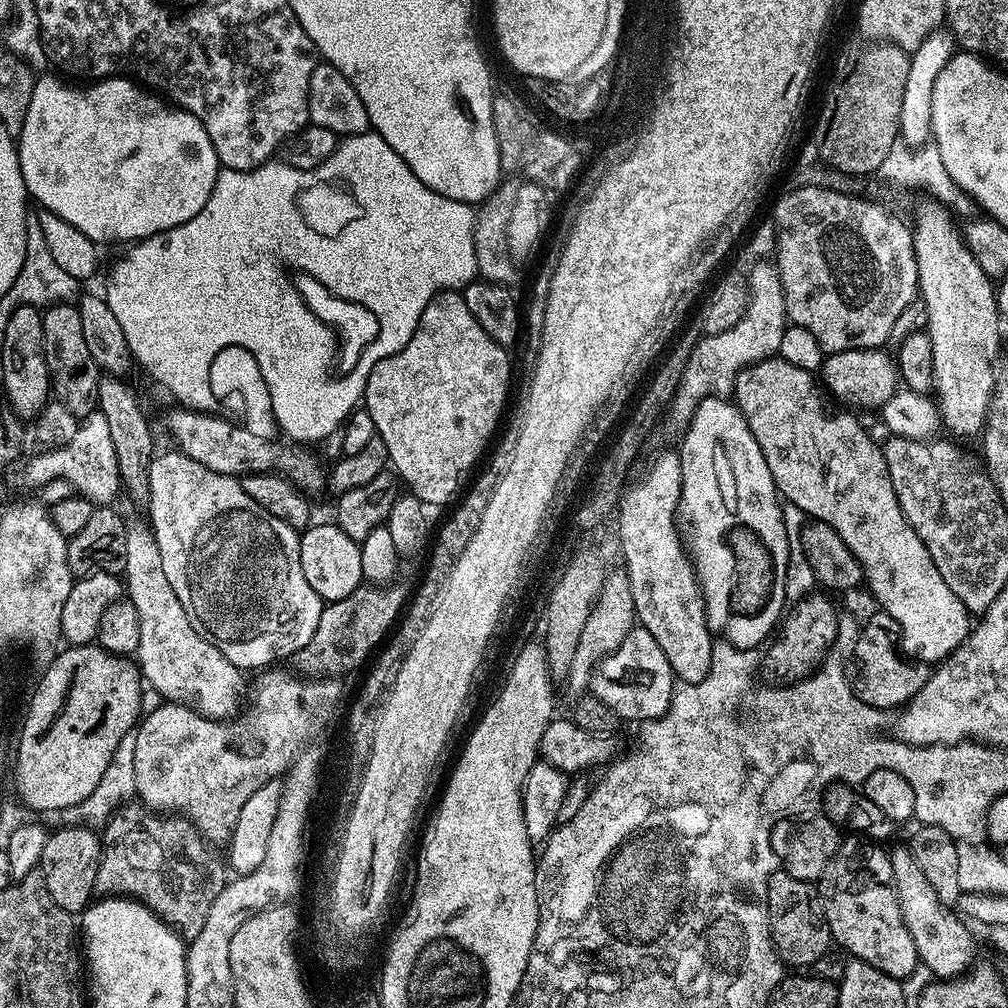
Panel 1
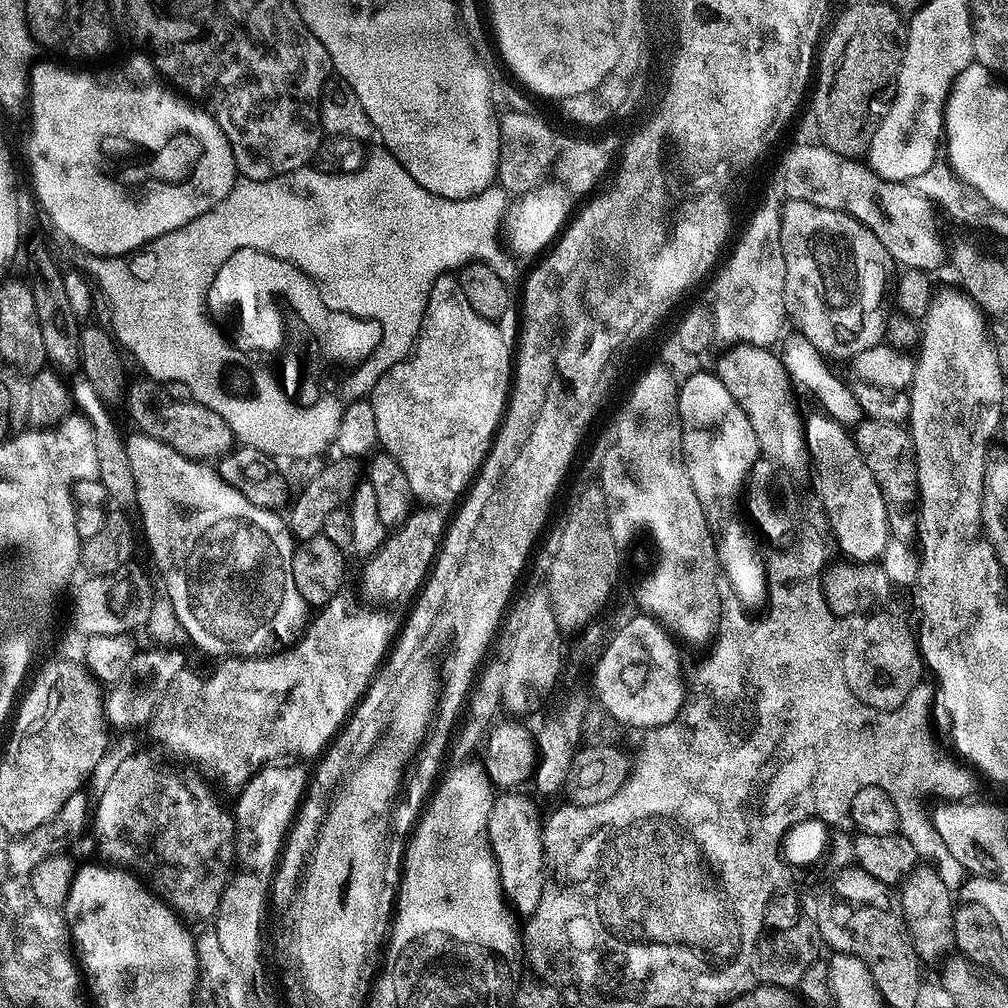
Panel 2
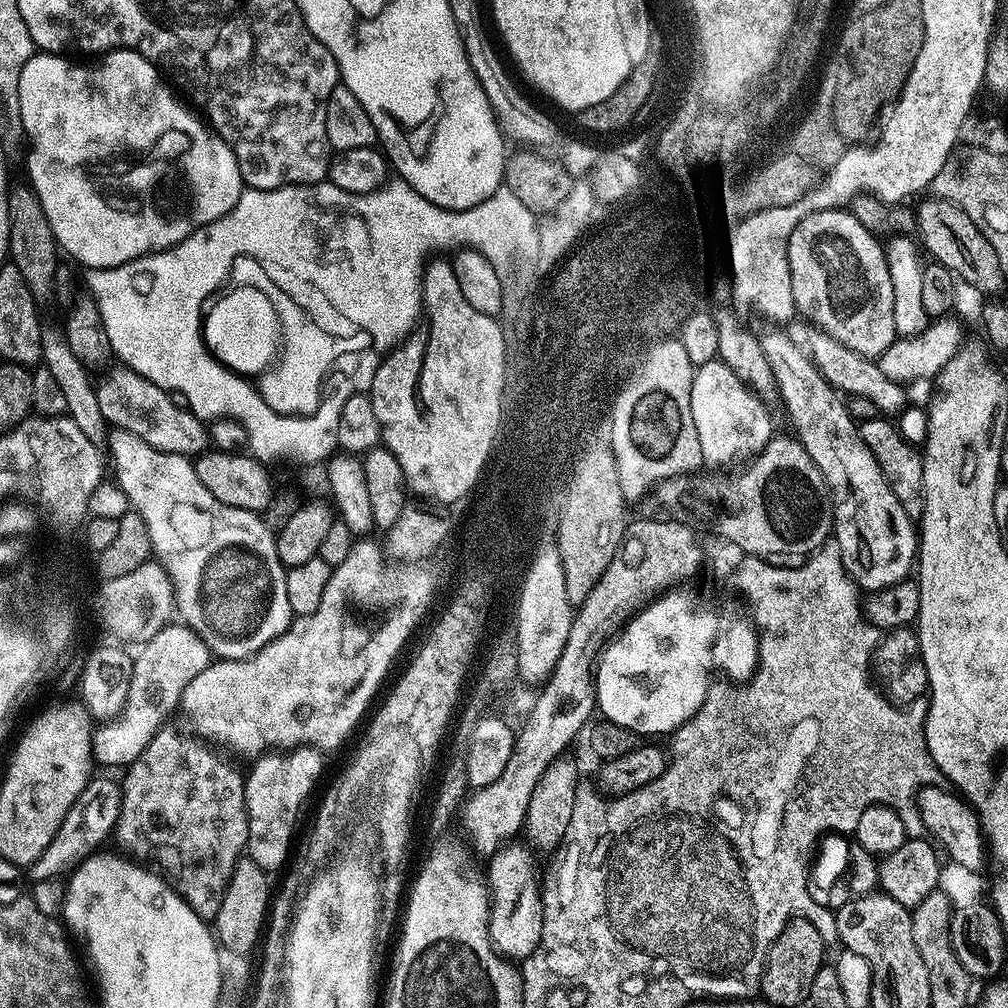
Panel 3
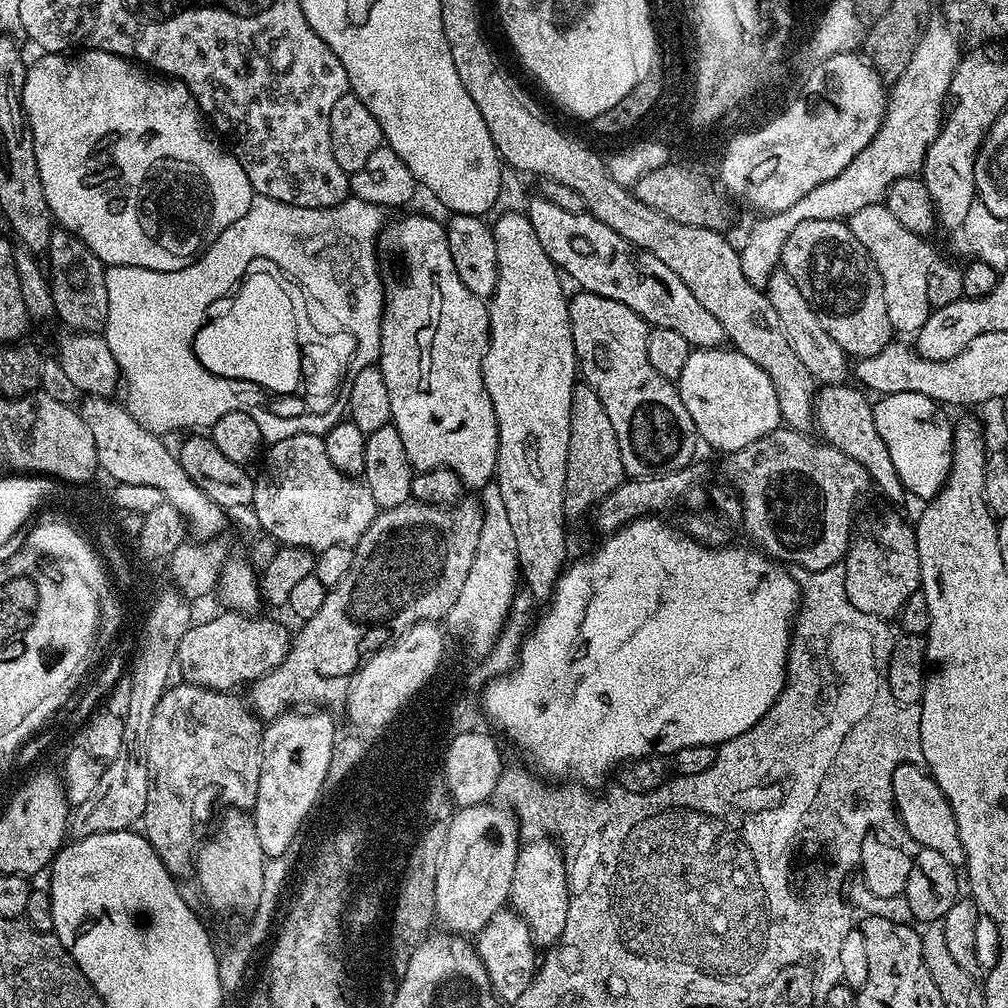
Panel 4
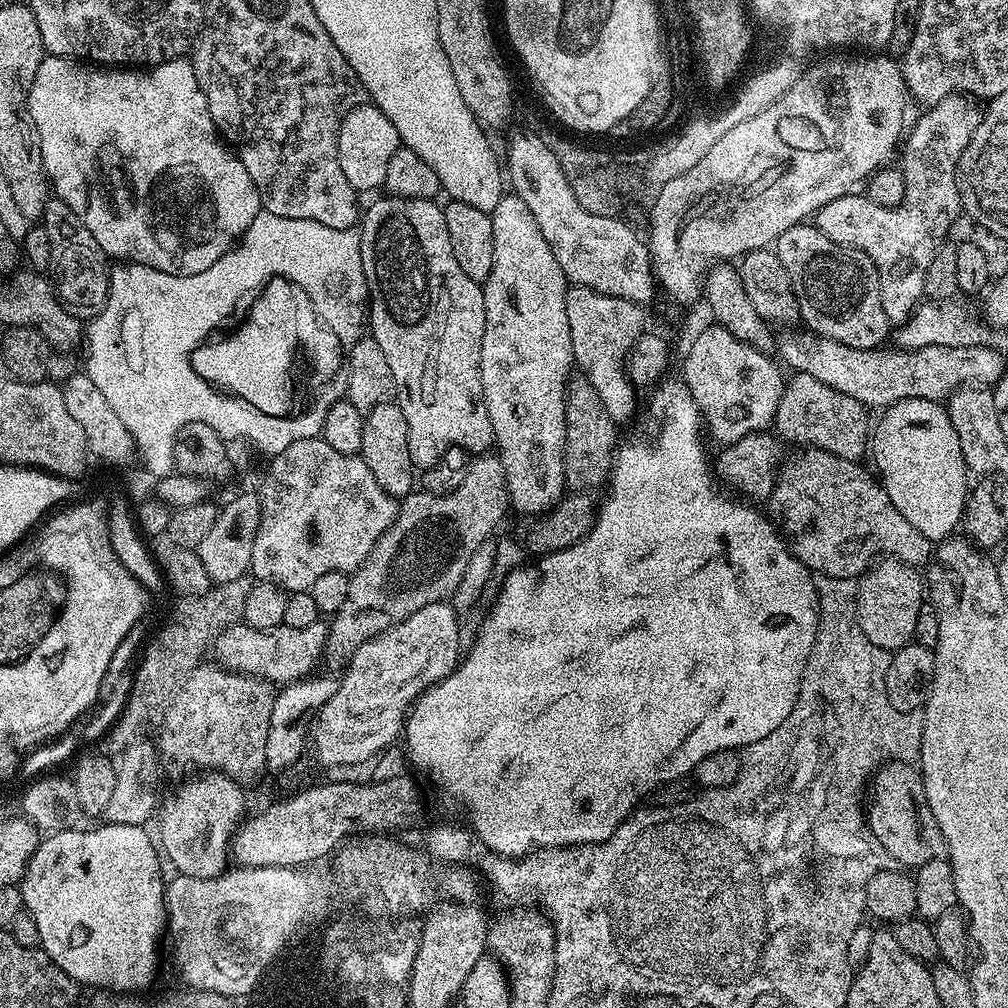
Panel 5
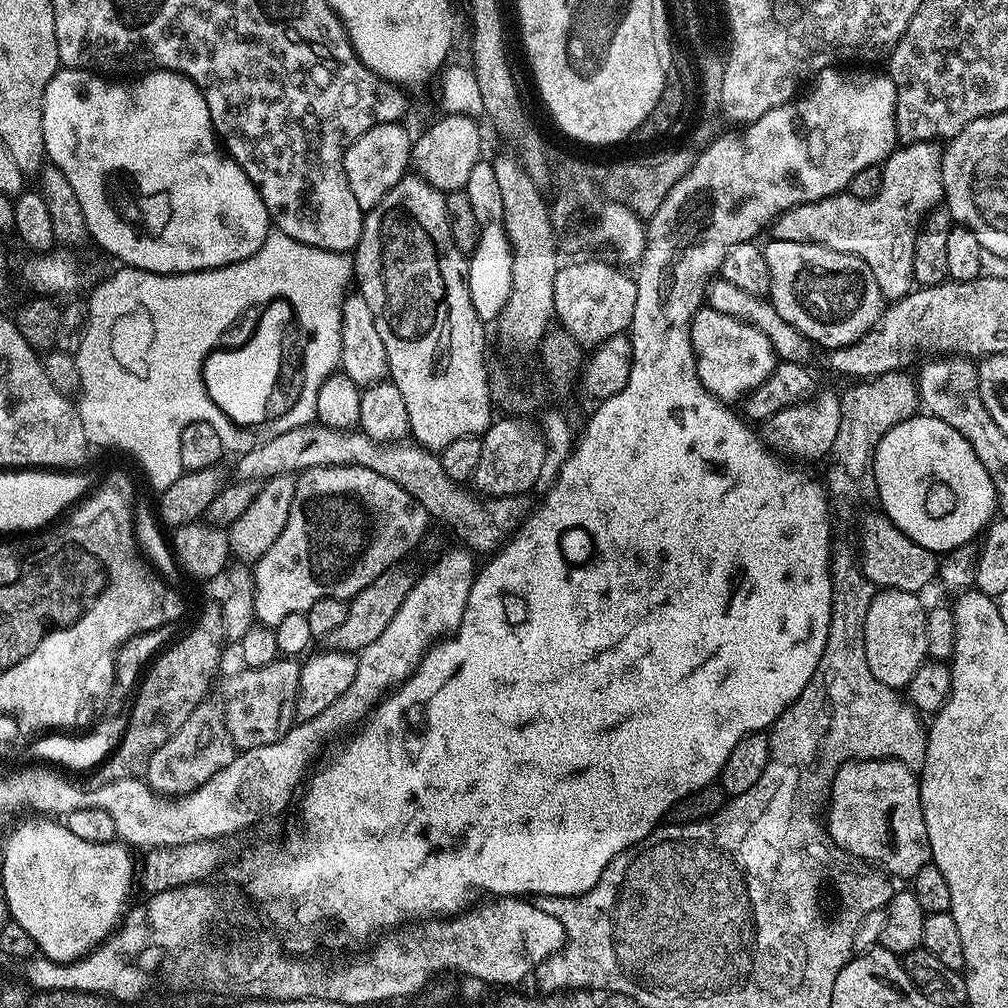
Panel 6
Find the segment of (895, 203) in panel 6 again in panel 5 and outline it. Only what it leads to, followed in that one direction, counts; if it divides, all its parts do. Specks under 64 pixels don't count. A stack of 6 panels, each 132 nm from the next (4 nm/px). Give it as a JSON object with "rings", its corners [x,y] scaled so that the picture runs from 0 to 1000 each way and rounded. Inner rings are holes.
{"rings":[[[956,93],[939,95],[924,104],[921,111],[900,132],[892,152],[891,166],[897,172],[897,195],[889,206],[876,206],[863,200],[860,193],[842,192],[815,204],[810,209],[808,225],[823,240],[838,242],[844,246],[855,248],[863,260],[867,260],[867,268],[871,268],[873,277],[873,304],[879,308],[882,322],[892,323],[905,314],[909,303],[918,297],[917,281],[919,280],[919,267],[923,265],[927,252],[938,245],[940,229],[948,218],[948,213],[954,210],[954,191],[948,183],[948,166],[954,157],[954,149],[962,145],[962,137],[966,137],[966,129],[970,129],[970,121],[974,114],[973,104],[968,104],[967,98]]]}

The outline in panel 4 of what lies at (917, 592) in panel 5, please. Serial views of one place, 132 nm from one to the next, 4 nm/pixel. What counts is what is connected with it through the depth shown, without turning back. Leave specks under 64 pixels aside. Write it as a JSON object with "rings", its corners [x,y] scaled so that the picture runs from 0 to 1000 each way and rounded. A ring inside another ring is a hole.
{"rings":[[[861,512],[854,520],[852,517],[851,527],[846,531],[841,542],[841,550],[835,557],[835,566],[839,593],[843,593],[847,602],[864,611],[892,612],[897,607],[903,591],[913,583],[913,555],[906,521],[896,520],[889,512]]]}

